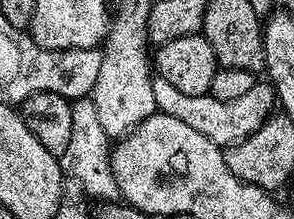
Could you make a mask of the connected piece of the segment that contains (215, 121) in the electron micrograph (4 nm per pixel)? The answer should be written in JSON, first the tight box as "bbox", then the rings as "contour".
{"bbox":[153,75,278,146],"contour":[[[154,75],[153,89],[158,112],[171,118],[179,118],[179,122],[187,122],[187,126],[199,130],[203,138],[215,142],[218,146],[237,144],[243,138],[255,134],[255,130],[259,130],[259,126],[263,126],[263,122],[267,122],[270,116],[274,115],[275,105],[278,103],[277,93],[268,82],[258,82],[255,86],[251,86],[251,90],[247,90],[247,94],[230,100],[220,100],[208,94],[204,96],[183,94],[176,86],[171,86],[167,78],[158,75]]]}

